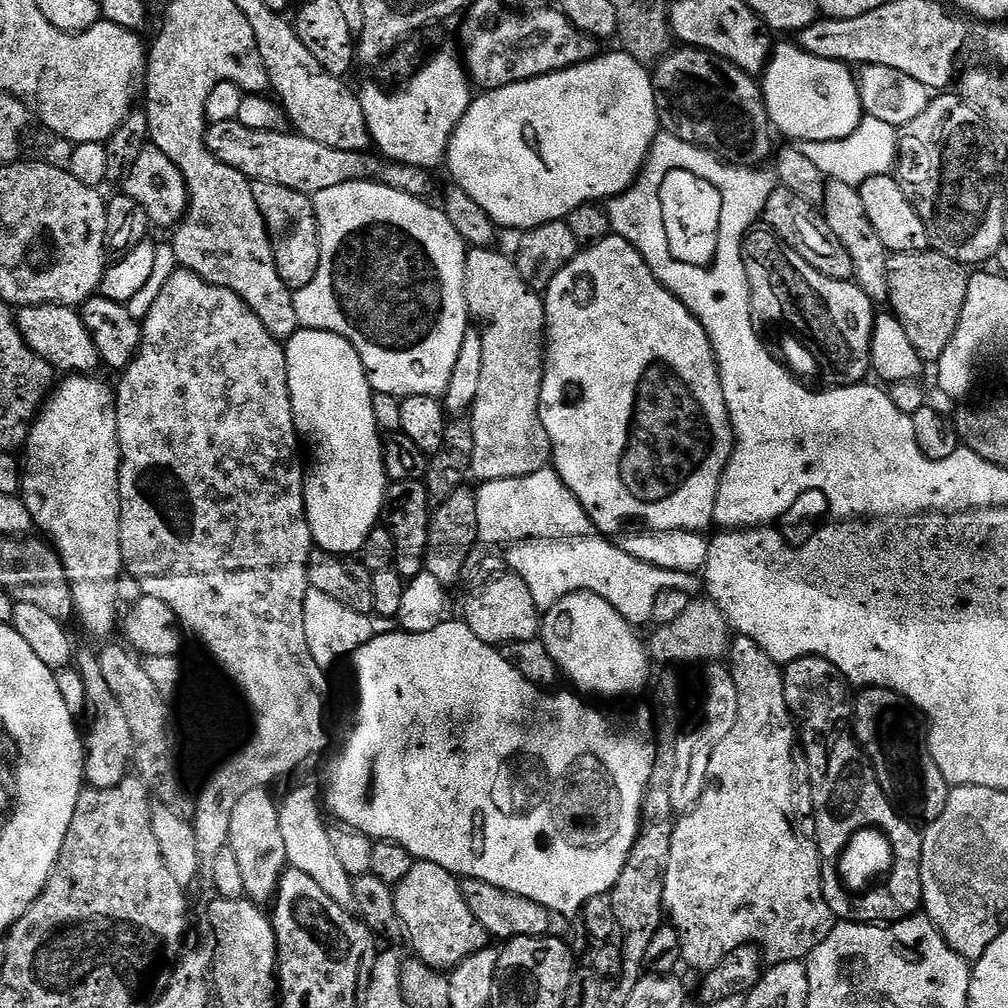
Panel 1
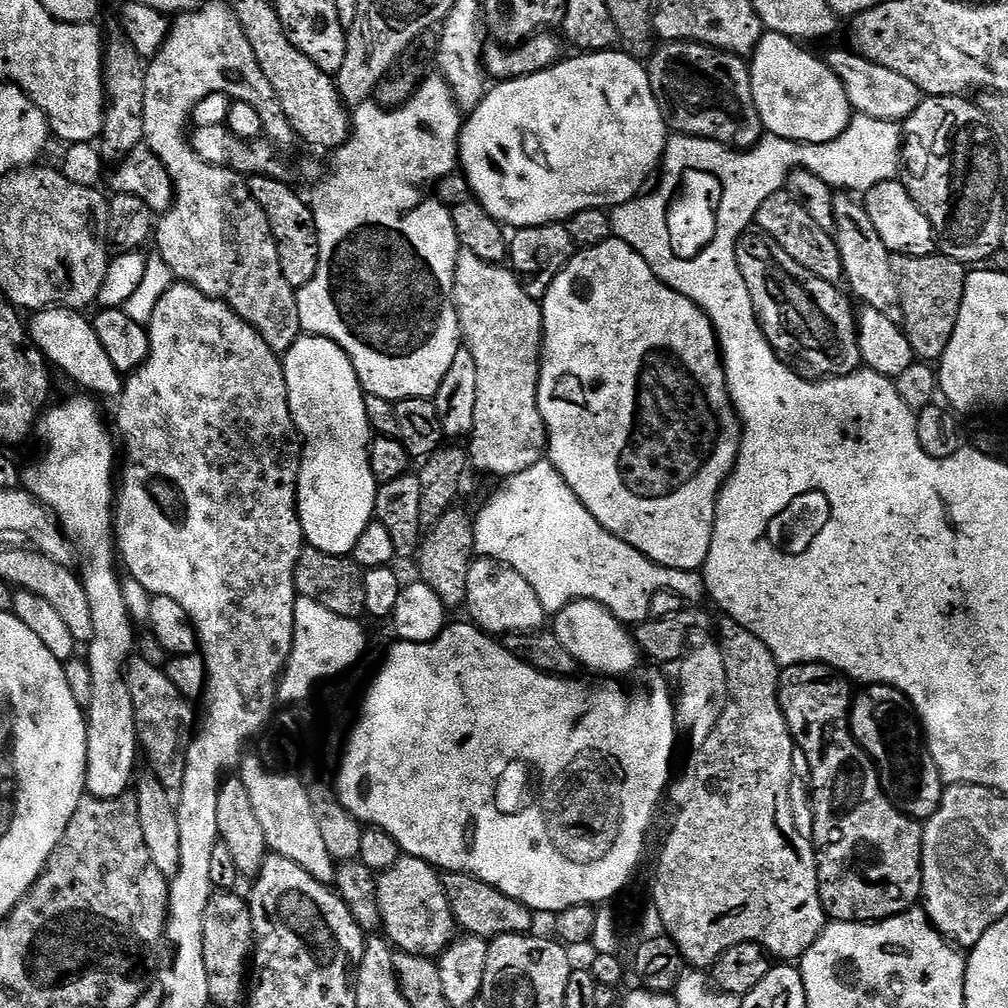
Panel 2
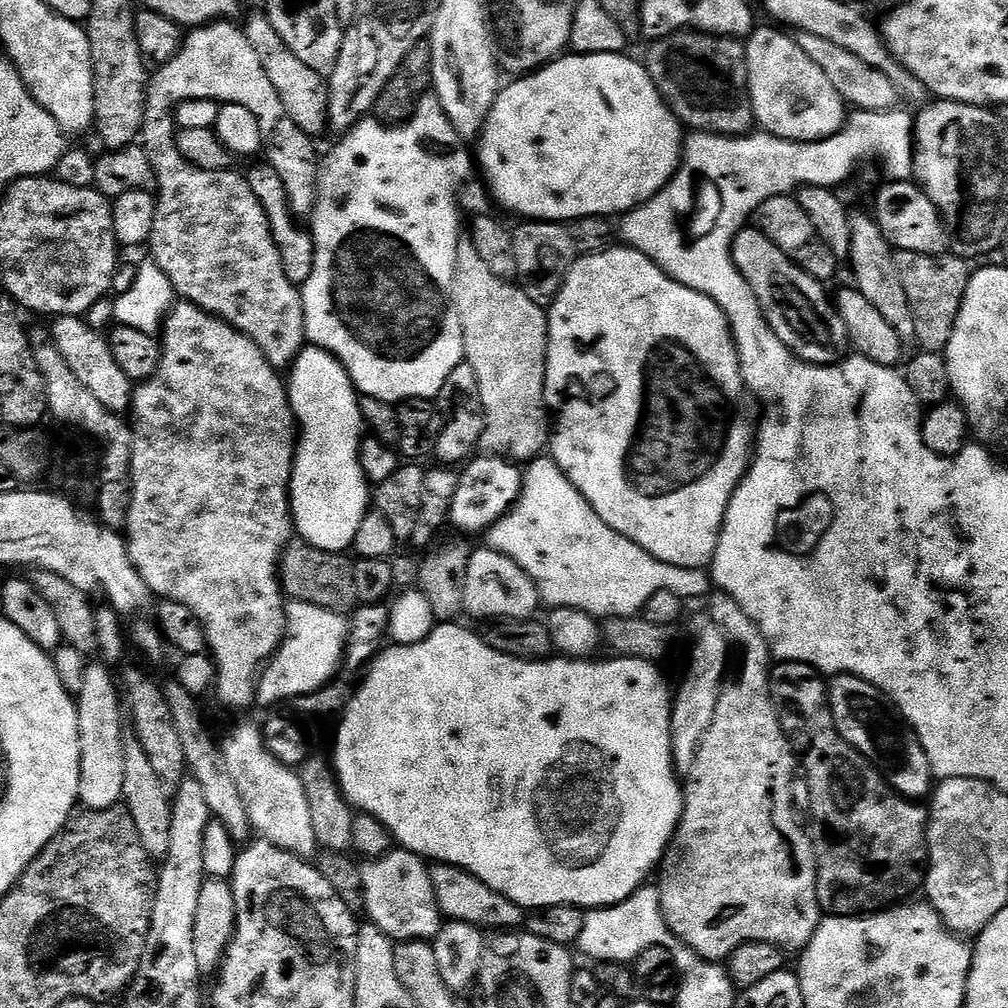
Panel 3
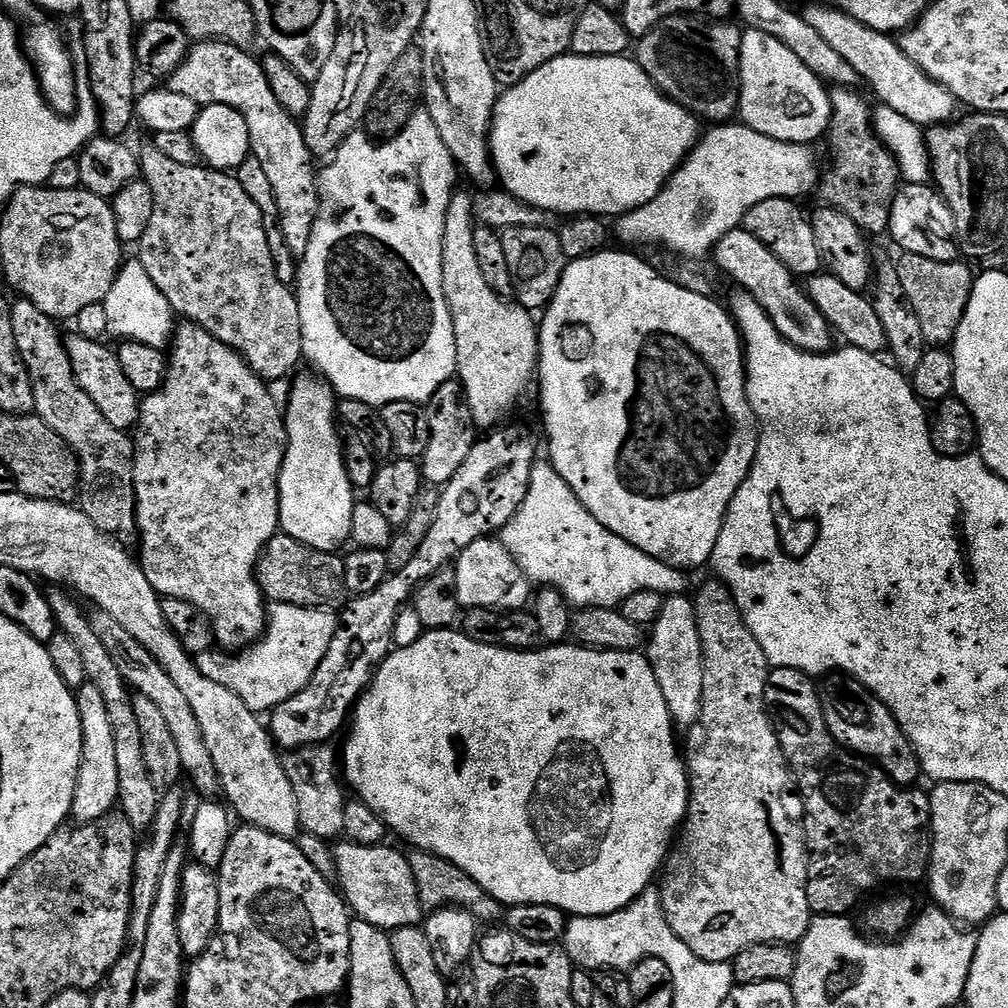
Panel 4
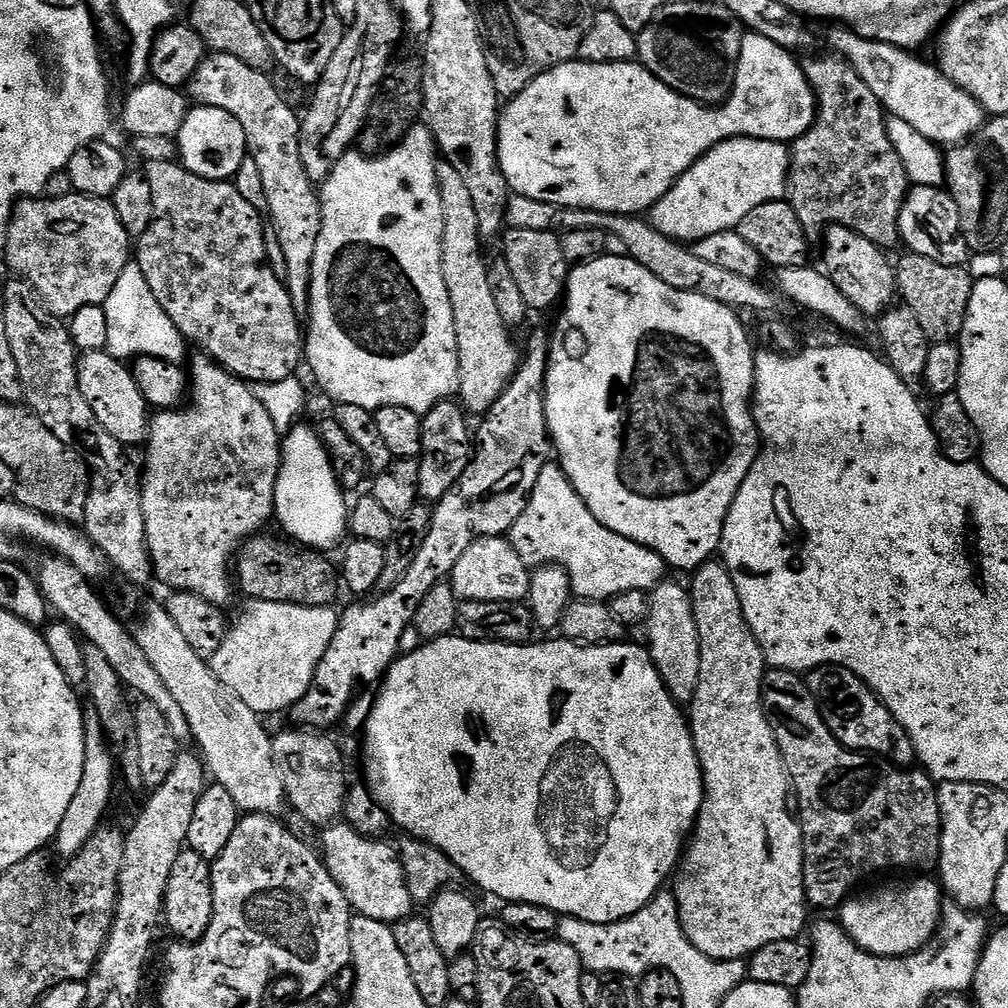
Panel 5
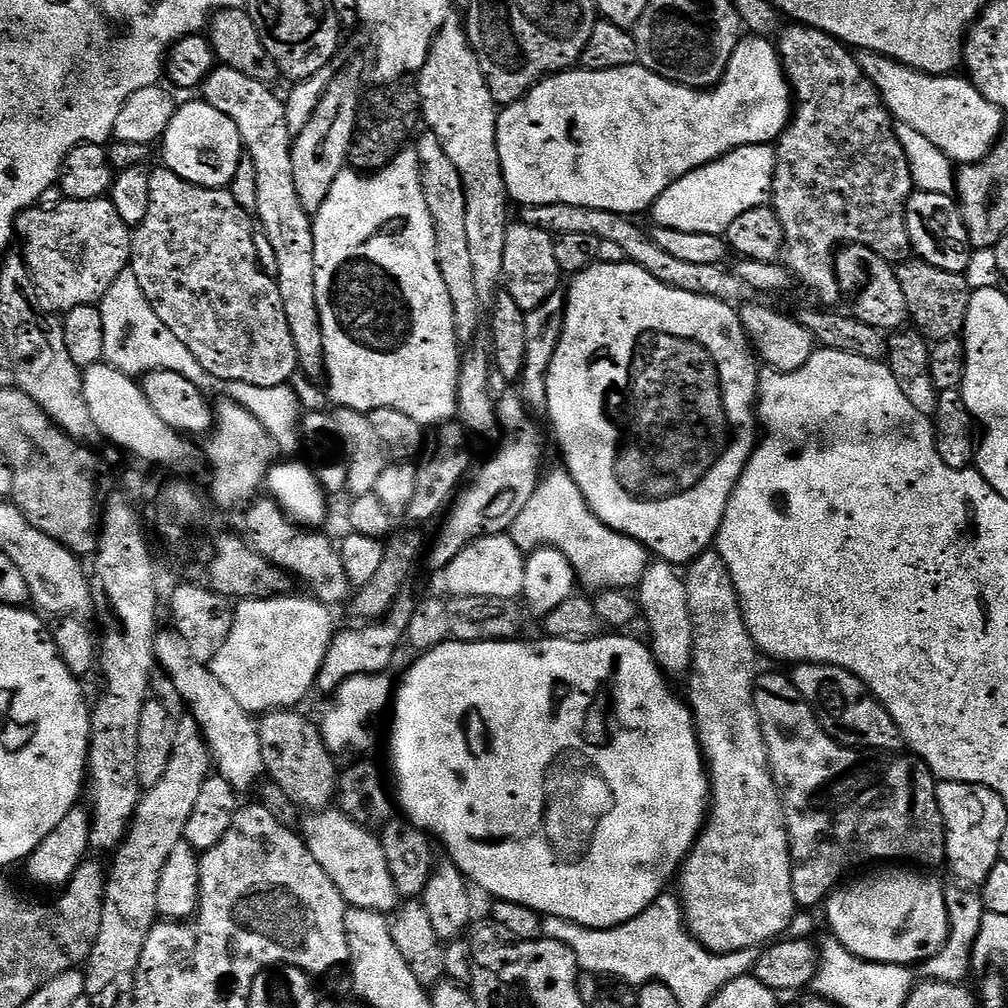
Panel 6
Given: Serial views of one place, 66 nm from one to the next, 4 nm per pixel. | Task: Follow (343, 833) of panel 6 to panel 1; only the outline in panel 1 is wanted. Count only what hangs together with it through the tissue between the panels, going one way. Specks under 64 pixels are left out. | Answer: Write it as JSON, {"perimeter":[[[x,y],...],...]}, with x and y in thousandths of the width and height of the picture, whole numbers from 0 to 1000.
{"perimeter":[[[413,853],[407,867],[392,878],[395,911],[401,917],[404,932],[409,932],[413,943],[410,945],[429,960],[447,962],[485,936],[484,926],[466,905],[466,899],[462,899],[456,878],[457,874],[447,865],[422,853]]]}

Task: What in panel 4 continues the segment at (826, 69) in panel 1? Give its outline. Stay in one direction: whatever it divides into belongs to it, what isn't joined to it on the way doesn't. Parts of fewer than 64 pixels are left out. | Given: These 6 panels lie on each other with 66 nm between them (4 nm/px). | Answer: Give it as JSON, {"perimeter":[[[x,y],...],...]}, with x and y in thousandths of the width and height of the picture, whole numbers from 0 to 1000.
{"perimeter":[[[747,28],[741,29],[736,38],[736,54],[734,55],[734,109],[733,118],[742,127],[752,129],[752,133],[760,133],[769,139],[781,143],[805,144],[820,132],[825,122],[825,97],[818,80],[809,75],[788,54],[788,50],[776,46],[772,38],[764,38],[764,34],[756,34]]]}

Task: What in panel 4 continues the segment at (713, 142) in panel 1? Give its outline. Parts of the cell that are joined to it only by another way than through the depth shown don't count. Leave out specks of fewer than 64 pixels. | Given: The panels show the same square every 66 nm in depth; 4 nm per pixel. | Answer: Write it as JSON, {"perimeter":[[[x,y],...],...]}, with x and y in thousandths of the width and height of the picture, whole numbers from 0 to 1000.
{"perimeter":[[[690,14],[662,16],[658,24],[634,37],[632,44],[635,45],[631,48],[629,59],[663,98],[676,103],[695,120],[706,119],[702,121],[713,125],[725,120],[734,109],[734,55],[737,37],[735,25],[730,22],[695,18]]]}

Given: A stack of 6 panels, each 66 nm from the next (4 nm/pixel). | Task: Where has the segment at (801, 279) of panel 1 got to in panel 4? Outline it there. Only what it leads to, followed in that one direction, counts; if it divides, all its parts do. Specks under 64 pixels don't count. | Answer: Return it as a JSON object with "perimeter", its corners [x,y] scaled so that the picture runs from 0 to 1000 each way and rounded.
{"perimeter":[[[736,224],[724,228],[724,232],[720,232],[720,236],[710,242],[709,254],[709,265],[715,271],[718,269],[728,281],[735,282],[738,285],[735,287],[753,300],[776,336],[782,337],[789,345],[795,345],[798,349],[816,351],[826,344],[827,326],[815,308],[812,308],[812,304],[805,298],[799,283],[760,243],[752,240],[748,232],[744,232]]]}

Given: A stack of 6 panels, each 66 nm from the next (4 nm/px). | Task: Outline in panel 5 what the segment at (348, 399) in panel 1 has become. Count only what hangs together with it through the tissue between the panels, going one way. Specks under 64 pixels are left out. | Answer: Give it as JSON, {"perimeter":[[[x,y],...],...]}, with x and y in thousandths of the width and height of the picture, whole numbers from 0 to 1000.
{"perimeter":[[[302,419],[295,420],[290,428],[280,437],[280,451],[278,454],[278,469],[274,475],[274,506],[273,515],[291,532],[289,535],[295,541],[307,546],[325,546],[337,535],[341,528],[346,527],[345,510],[346,497],[341,497],[342,485],[337,483],[337,476],[329,464],[329,454],[325,451],[325,442],[321,439],[316,428],[313,424],[305,425]]]}

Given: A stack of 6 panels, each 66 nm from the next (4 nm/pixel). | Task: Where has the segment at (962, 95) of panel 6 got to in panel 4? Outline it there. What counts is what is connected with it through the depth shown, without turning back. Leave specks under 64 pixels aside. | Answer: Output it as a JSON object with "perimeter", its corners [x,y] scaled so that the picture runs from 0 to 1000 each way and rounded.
{"perimeter":[[[817,2],[797,9],[796,15],[822,44],[823,50],[827,50],[827,54],[835,54],[835,58],[839,58],[839,62],[847,65],[854,80],[865,86],[866,93],[873,98],[872,102],[876,106],[891,109],[895,117],[903,117],[903,121],[914,125],[938,123],[949,114],[950,101],[946,93],[942,93],[938,85],[923,78],[907,62],[903,62],[896,48],[882,33],[867,30],[835,9],[823,8]]]}

